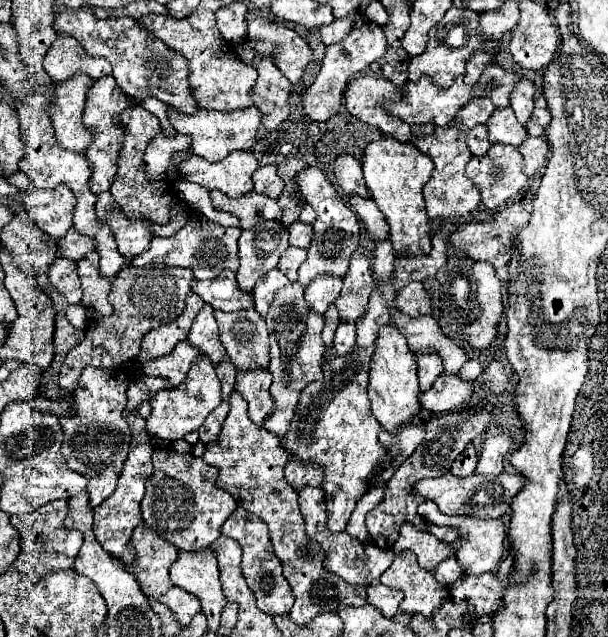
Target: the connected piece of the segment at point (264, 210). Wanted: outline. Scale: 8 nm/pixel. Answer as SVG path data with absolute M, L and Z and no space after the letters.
M210 191L210 197L212 197L214 209L236 213L242 229L252 229L260 221L280 219L280 215L282 215L282 209L276 199L270 199L268 195L262 195L256 191L242 195L238 199L230 199L228 195L224 195L220 191Z

